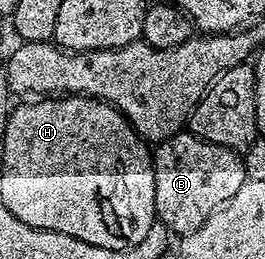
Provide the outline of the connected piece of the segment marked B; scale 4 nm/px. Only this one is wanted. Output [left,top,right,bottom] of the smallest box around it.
[151,130,246,234]

